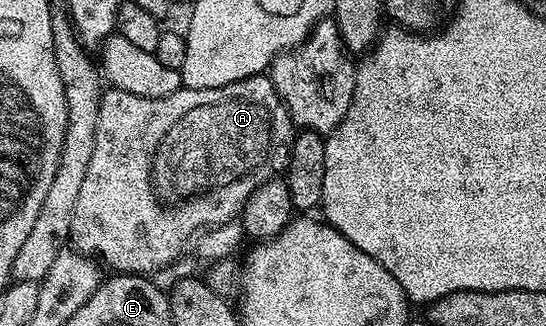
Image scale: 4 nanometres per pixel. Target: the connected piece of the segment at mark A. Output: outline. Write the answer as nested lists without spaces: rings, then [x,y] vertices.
[[[261,75],[242,79],[238,83],[226,83],[226,87],[209,89],[181,88],[174,95],[162,99],[146,99],[130,95],[130,91],[105,88],[100,95],[98,107],[98,127],[94,131],[94,151],[90,154],[90,163],[86,175],[82,178],[82,187],[78,190],[78,203],[74,203],[74,219],[70,219],[70,245],[76,252],[86,257],[99,259],[120,275],[156,275],[167,265],[181,260],[184,241],[188,241],[196,232],[211,230],[213,227],[227,225],[229,221],[239,218],[244,210],[246,199],[254,195],[262,183],[273,180],[288,168],[288,156],[292,150],[294,122],[284,106],[284,100],[278,95],[271,76]]]

